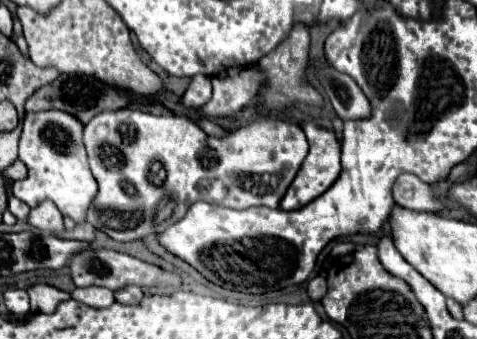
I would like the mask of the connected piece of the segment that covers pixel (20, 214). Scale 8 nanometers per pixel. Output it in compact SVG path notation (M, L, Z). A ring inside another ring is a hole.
M14 196L8 198L8 210L10 210L18 220L26 220L28 214L30 214L30 208L28 208L22 200L16 200Z

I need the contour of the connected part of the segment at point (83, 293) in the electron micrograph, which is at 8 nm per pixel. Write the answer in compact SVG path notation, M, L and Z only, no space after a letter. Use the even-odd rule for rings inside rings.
M91 286L86 288L76 288L72 292L72 298L86 304L86 306L92 306L92 308L108 308L112 302L114 302L114 293L108 288Z

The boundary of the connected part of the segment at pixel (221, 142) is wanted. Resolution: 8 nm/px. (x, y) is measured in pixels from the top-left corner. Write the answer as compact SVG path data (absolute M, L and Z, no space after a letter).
M142 110L102 112L86 124L84 144L90 170L98 180L98 196L88 210L88 222L120 242L132 242L164 232L170 224L182 220L196 200L236 210L260 204L278 208L308 154L308 140L302 126L290 124L278 116L260 118L226 138L212 138L198 124L180 116L156 116Z

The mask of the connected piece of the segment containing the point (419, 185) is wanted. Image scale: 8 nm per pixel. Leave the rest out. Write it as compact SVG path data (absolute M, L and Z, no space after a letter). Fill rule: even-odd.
M402 174L396 184L394 184L394 200L396 204L410 208L410 210L426 210L426 212L434 212L434 210L442 210L442 202L436 200L436 196L432 194L430 186L426 182L422 182L420 178L416 178L414 174Z

